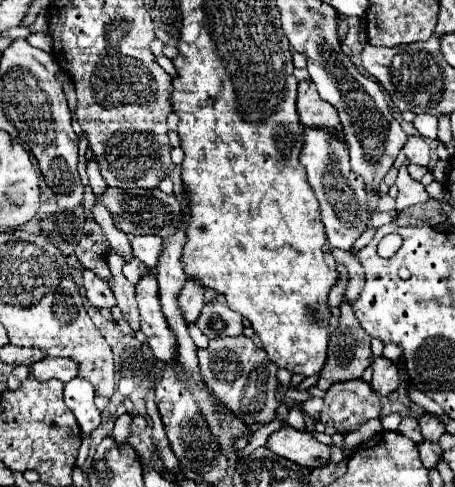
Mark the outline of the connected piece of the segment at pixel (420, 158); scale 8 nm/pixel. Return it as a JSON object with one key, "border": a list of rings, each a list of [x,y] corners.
{"border":[[[409,137],[405,147],[403,147],[405,157],[409,159],[409,163],[421,165],[421,167],[429,167],[429,145],[423,137]]]}

